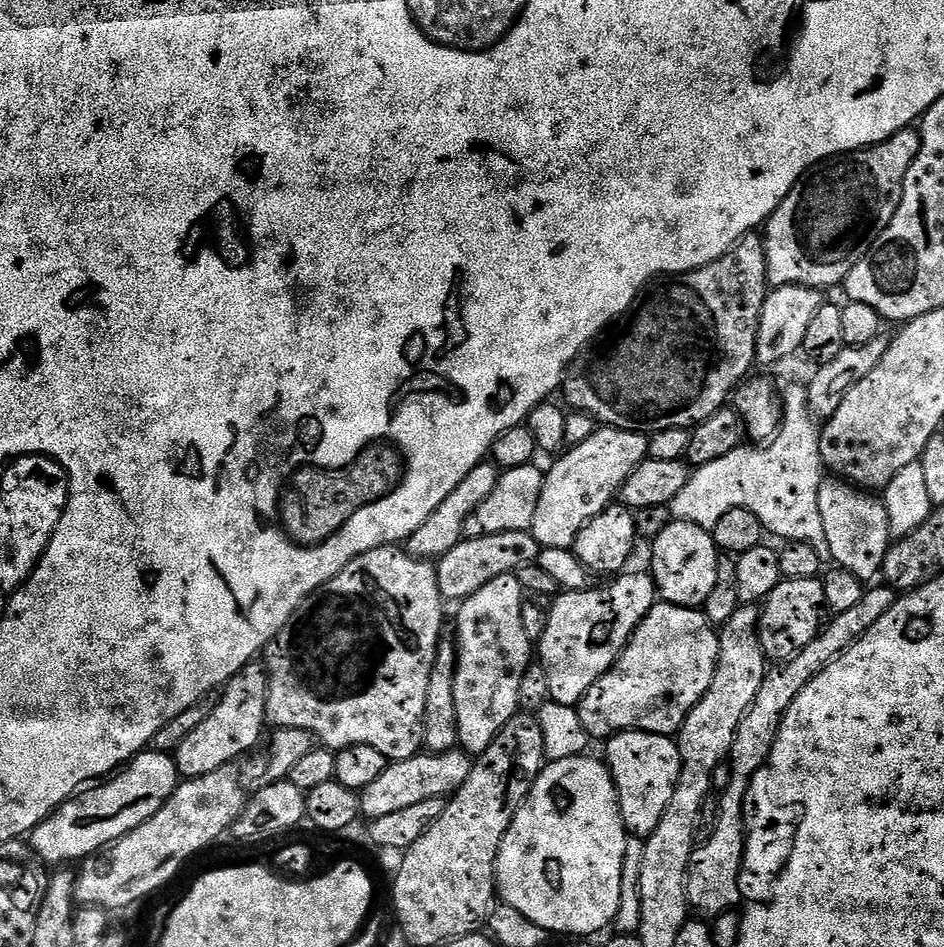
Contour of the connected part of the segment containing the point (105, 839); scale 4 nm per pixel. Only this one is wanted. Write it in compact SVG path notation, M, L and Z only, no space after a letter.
M140 752L123 770L81 791L49 814L30 833L32 849L48 866L68 866L71 860L83 862L130 834L130 830L142 826L142 822L154 818L174 794L177 783L176 762L169 753Z

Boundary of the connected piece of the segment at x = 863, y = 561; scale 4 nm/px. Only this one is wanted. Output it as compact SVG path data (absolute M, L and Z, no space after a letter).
M825 478L820 481L818 490L818 510L822 510L822 526L826 530L826 542L830 542L832 560L855 576L879 577L890 543L883 499L871 491L849 484L843 478Z

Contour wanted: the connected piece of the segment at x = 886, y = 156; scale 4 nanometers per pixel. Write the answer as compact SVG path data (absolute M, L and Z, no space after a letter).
M915 127L904 128L881 144L869 148L859 148L843 156L834 156L831 160L816 165L811 172L804 175L790 194L774 210L774 214L763 225L762 239L768 263L768 282L772 288L781 288L794 284L802 288L818 288L827 290L843 285L850 270L872 249L872 243L886 226L898 214L898 206L902 202L902 190L906 170L918 158L920 134Z

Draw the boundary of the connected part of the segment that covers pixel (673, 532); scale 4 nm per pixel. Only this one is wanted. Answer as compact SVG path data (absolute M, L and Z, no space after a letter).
M673 519L672 523L666 526L666 530L662 530L662 534L658 534L658 538L651 541L650 548L652 548L650 575L656 582L659 599L663 603L677 604L683 608L700 608L706 602L706 598L710 598L714 582L718 582L718 562L721 553L717 549L711 531L689 521Z

